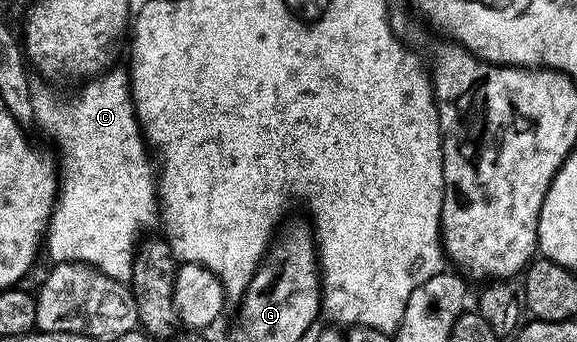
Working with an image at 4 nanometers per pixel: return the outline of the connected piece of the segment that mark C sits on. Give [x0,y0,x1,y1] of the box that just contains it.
[32,69,161,281]

